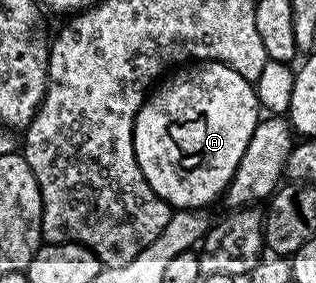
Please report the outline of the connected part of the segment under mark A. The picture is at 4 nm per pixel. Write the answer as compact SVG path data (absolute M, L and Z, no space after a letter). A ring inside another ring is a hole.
M219 61L194 63L189 67L179 68L174 75L171 81L163 80L147 96L136 115L136 163L140 163L140 171L154 194L167 205L175 210L206 209L217 197L219 200L225 194L236 167L240 167L244 147L248 147L248 139L252 139L252 131L260 120L258 94L251 82L245 81L243 77L236 75L236 71L232 71L232 67Z

